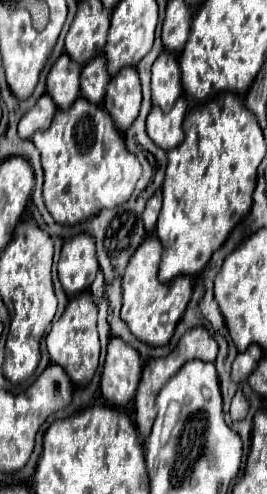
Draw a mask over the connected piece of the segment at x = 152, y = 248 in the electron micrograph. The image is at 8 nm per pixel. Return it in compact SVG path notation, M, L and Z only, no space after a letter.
M149 234L145 238L145 244L137 248L137 252L131 256L131 262L123 274L123 308L121 318L129 324L131 332L153 346L163 346L173 336L173 330L177 322L181 320L187 302L191 298L193 290L193 278L191 276L177 276L171 284L163 284L157 278L157 268L161 260L161 242L155 234Z

